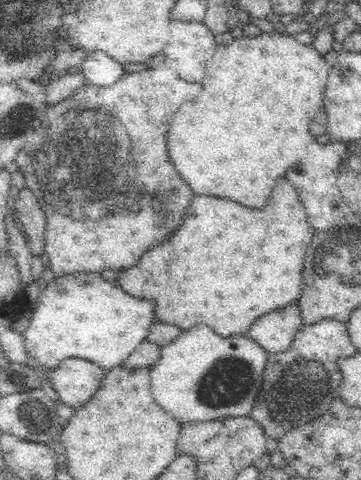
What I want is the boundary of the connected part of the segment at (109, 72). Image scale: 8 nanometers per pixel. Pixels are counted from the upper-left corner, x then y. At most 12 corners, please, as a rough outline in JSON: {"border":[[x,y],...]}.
{"border":[[103,50],[83,62],[89,84],[109,86],[126,74],[125,63]]}

